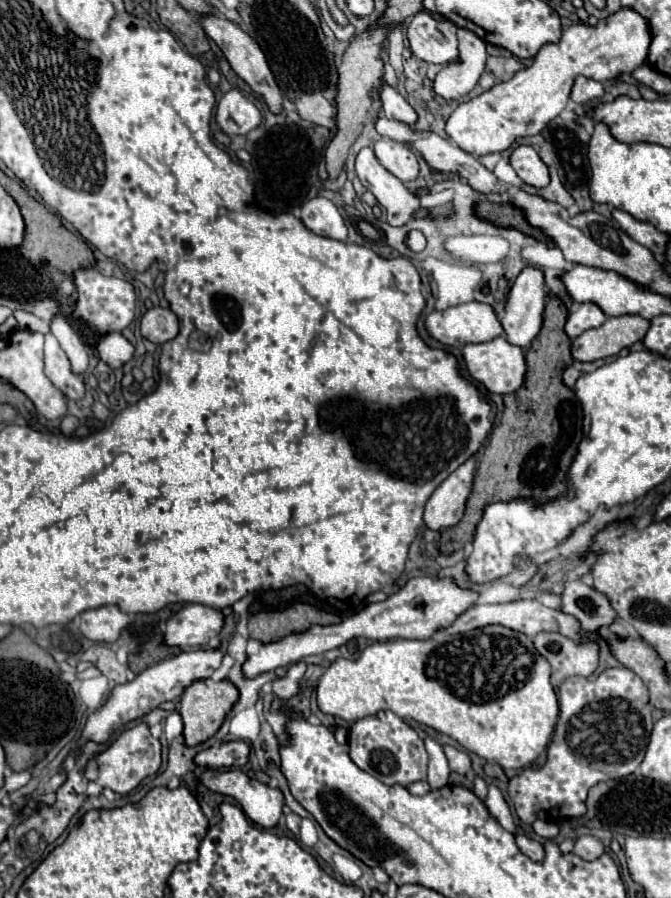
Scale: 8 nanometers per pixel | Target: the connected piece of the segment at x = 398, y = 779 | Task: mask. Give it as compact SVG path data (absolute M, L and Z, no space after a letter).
M379 711L371 717L359 719L349 729L349 755L355 765L373 775L385 785L409 785L427 779L429 755L423 747L423 739L413 727L399 719L391 711Z

